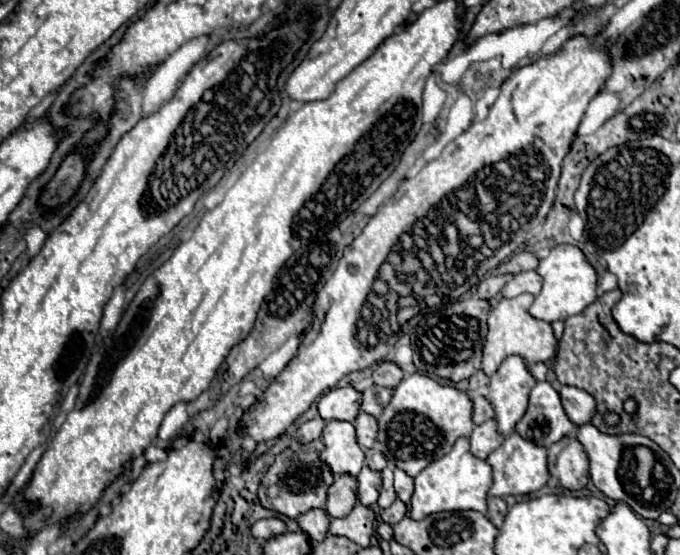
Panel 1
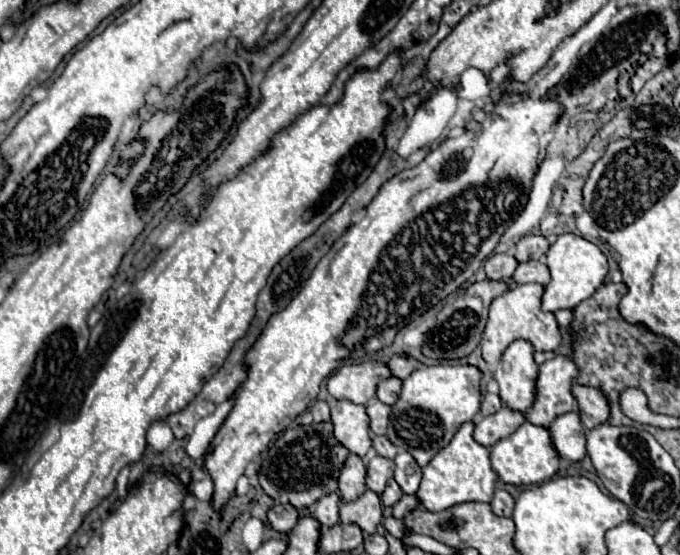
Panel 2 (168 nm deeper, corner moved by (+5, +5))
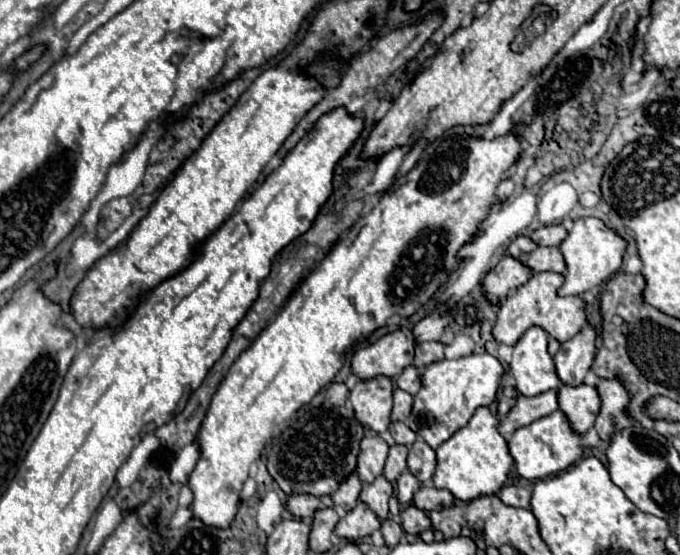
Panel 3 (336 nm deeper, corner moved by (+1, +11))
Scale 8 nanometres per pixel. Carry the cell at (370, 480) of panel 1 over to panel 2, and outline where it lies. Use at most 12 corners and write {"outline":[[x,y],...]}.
{"outline":[[367,460],[367,488],[381,494],[393,476],[393,460]]}

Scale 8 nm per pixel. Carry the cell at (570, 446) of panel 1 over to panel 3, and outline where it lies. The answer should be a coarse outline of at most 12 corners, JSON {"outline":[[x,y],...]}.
{"outline":[[595,386],[559,388],[559,408],[585,434],[601,408]]}

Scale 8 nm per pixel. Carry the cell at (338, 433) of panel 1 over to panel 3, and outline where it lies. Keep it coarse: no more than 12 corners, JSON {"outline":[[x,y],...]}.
{"outline":[[361,380],[351,390],[357,420],[377,434],[391,424],[393,380]]}

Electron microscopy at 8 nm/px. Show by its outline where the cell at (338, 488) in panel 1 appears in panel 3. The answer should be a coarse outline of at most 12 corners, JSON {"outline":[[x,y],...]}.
{"outline":[[379,434],[361,440],[357,472],[365,484],[383,472],[389,444]]}

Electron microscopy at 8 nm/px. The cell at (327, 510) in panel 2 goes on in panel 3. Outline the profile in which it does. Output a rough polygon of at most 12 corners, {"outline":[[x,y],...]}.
{"outline":[[357,472],[339,486],[333,496],[345,510],[357,504],[361,484]]}

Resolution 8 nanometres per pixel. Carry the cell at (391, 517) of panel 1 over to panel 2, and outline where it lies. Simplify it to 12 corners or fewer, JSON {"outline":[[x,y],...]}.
{"outline":[[403,496],[391,510],[395,518],[403,518],[415,506],[419,498]]}

